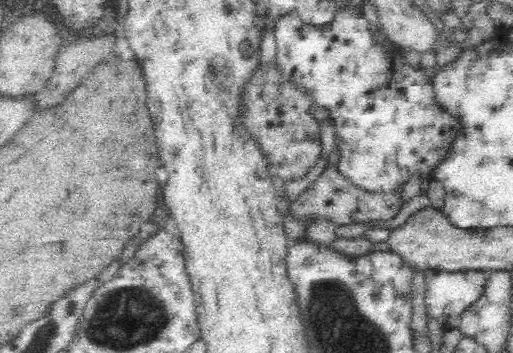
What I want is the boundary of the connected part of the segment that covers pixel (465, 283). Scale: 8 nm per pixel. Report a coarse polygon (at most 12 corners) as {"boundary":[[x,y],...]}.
{"boundary":[[483,271],[425,274],[427,316],[446,327],[480,298]]}

